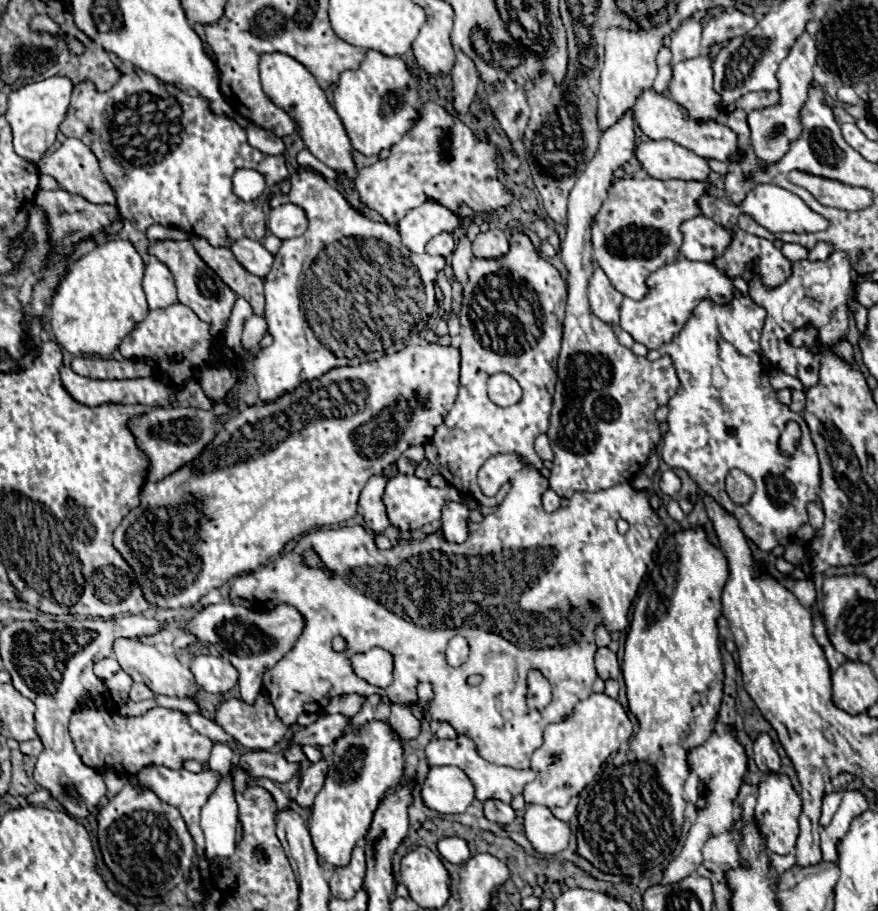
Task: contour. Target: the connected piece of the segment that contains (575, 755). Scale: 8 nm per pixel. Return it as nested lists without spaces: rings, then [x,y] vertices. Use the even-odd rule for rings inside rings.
[[[590,694],[586,700],[580,700],[564,720],[548,724],[544,730],[544,742],[530,758],[530,768],[536,778],[524,788],[526,804],[542,804],[548,808],[566,806],[572,796],[578,796],[594,780],[602,762],[630,736],[632,722],[618,700],[606,694]]]

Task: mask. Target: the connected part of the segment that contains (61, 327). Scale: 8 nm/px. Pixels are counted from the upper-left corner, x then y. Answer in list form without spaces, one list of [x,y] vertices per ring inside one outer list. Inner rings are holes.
[[[110,240],[96,246],[92,252],[78,258],[60,280],[52,302],[50,302],[50,324],[56,336],[56,342],[66,348],[74,356],[102,356],[110,358],[110,354],[118,348],[122,338],[126,338],[138,322],[142,322],[148,314],[146,296],[142,290],[142,274],[144,262],[130,240]]]

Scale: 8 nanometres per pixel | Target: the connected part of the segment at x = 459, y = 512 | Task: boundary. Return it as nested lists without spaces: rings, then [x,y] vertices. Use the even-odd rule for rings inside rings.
[[[448,502],[442,508],[442,532],[450,542],[464,542],[468,538],[468,508],[462,502]]]

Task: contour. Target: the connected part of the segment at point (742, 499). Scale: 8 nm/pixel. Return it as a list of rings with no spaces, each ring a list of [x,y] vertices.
[[[732,470],[728,474],[728,480],[726,480],[726,492],[728,496],[736,502],[736,504],[746,504],[750,498],[752,498],[752,492],[754,492],[754,484],[752,480],[740,472],[740,470]]]

